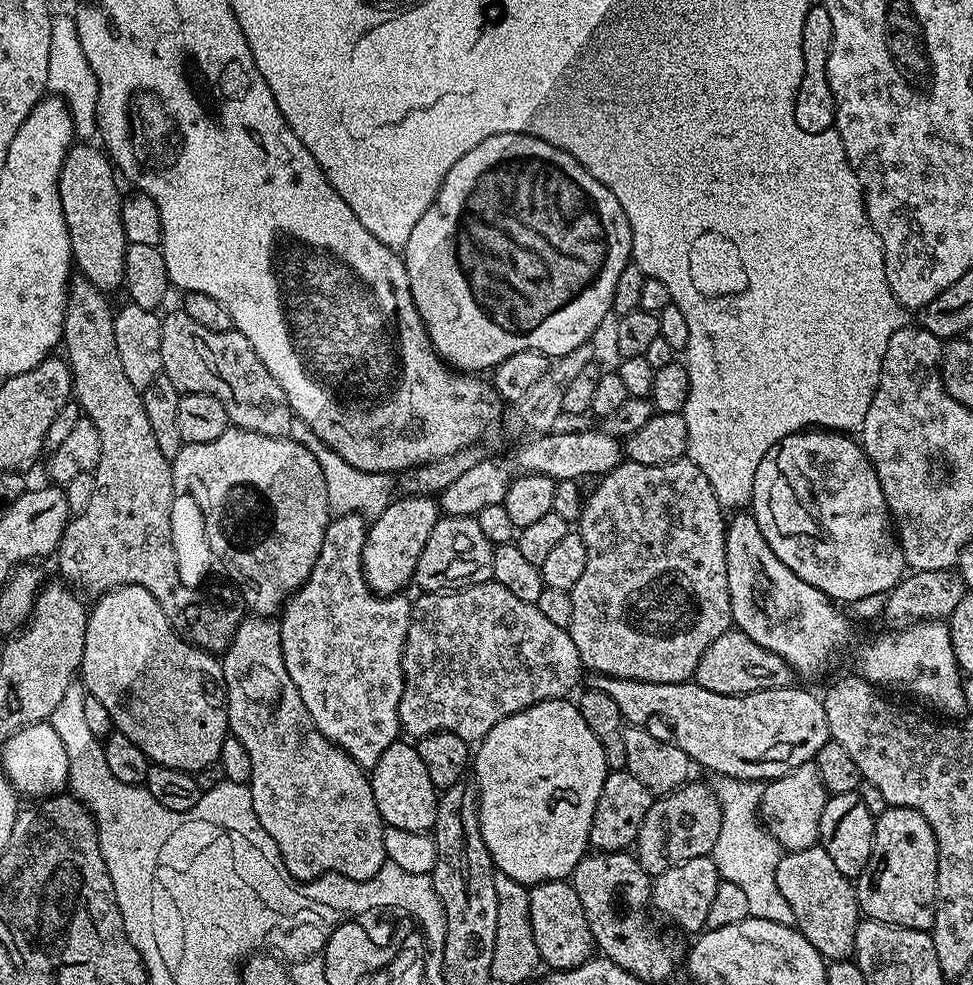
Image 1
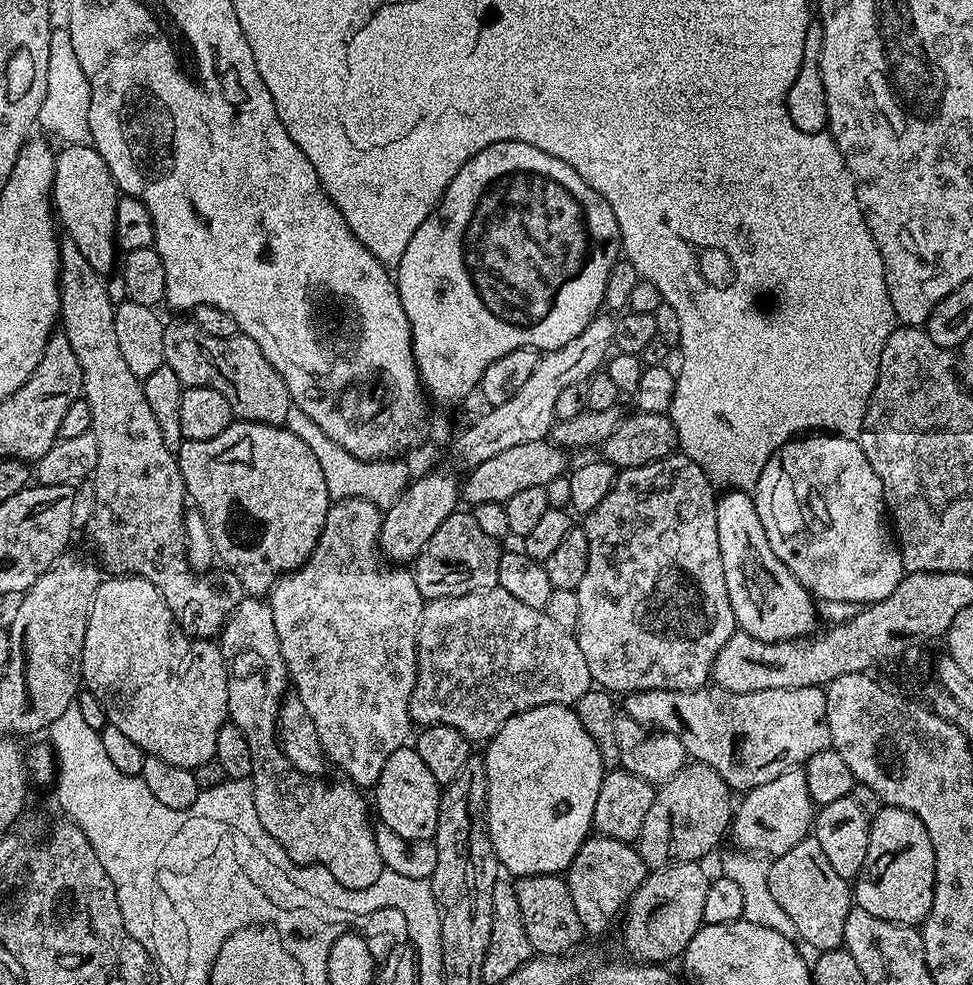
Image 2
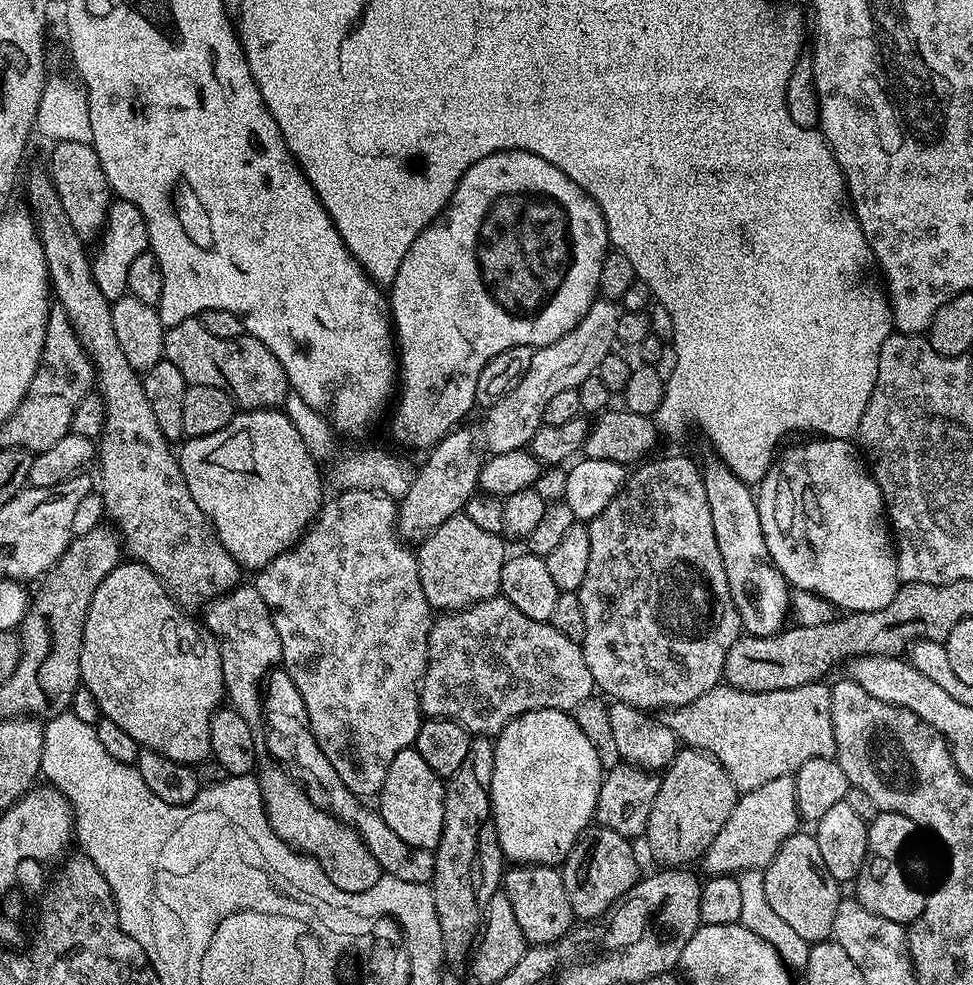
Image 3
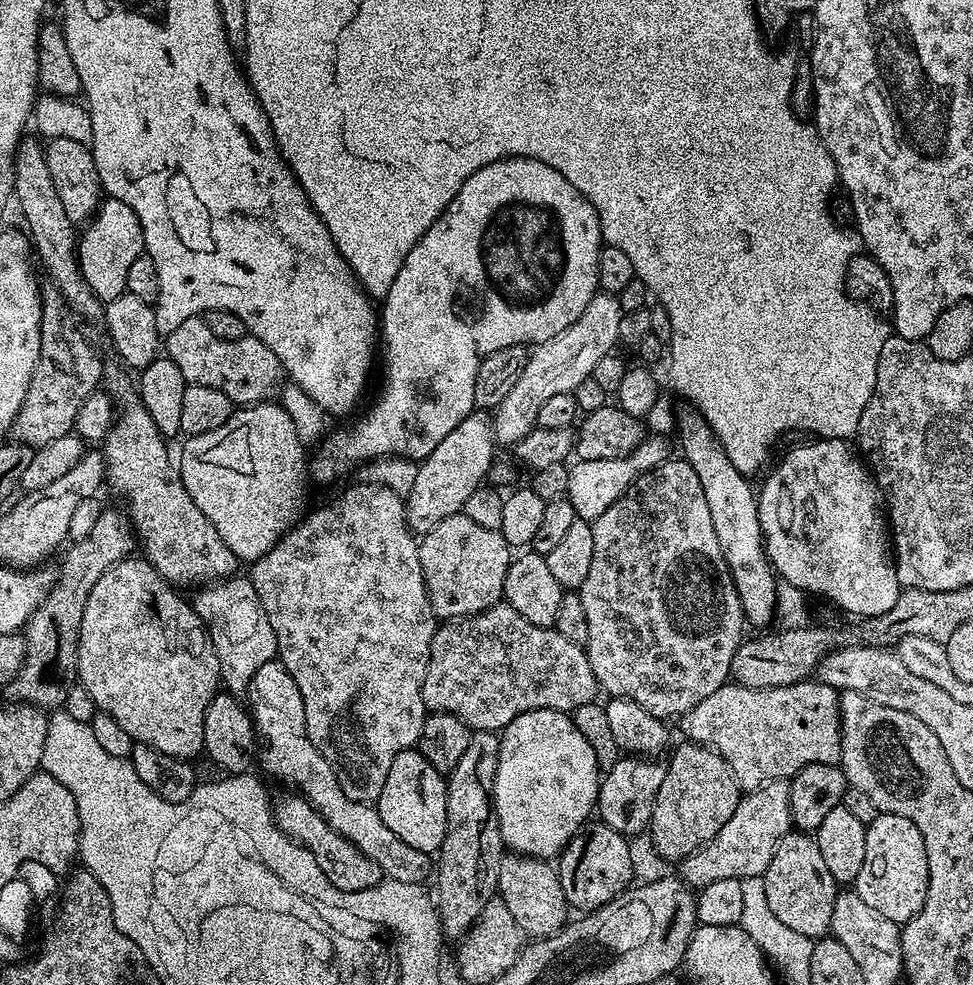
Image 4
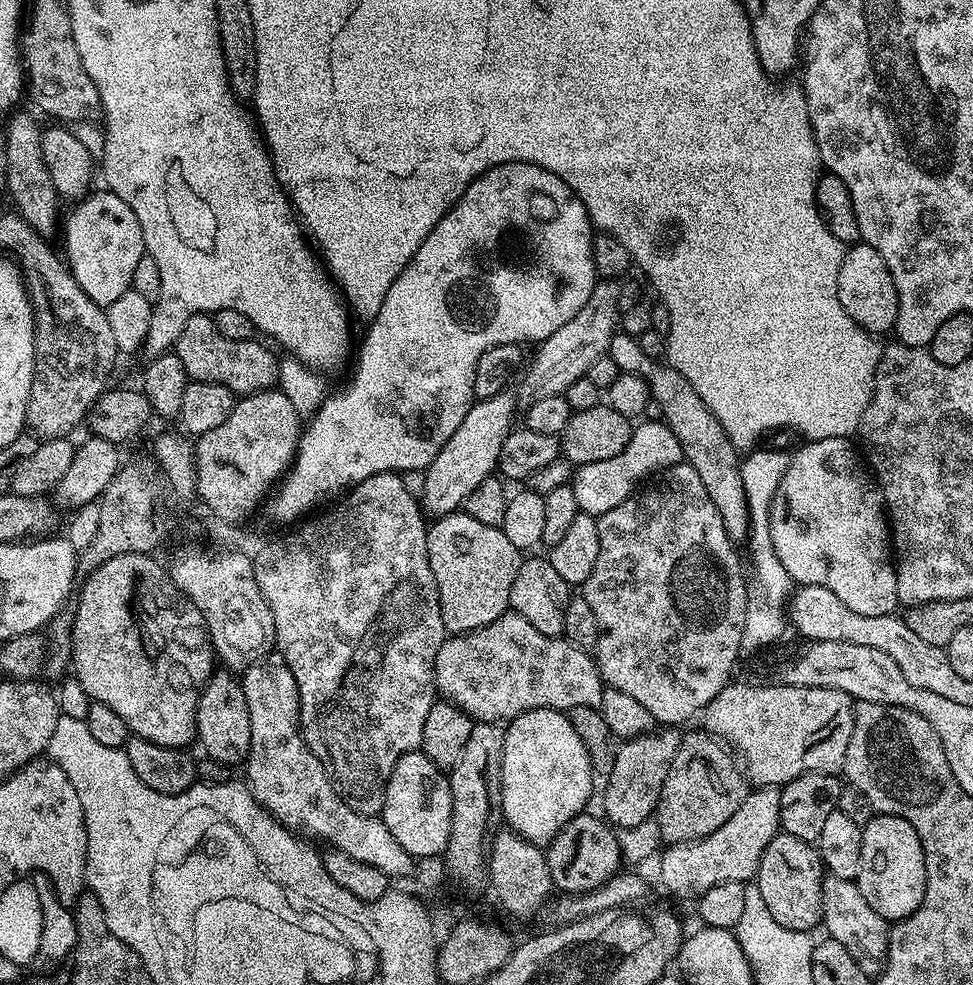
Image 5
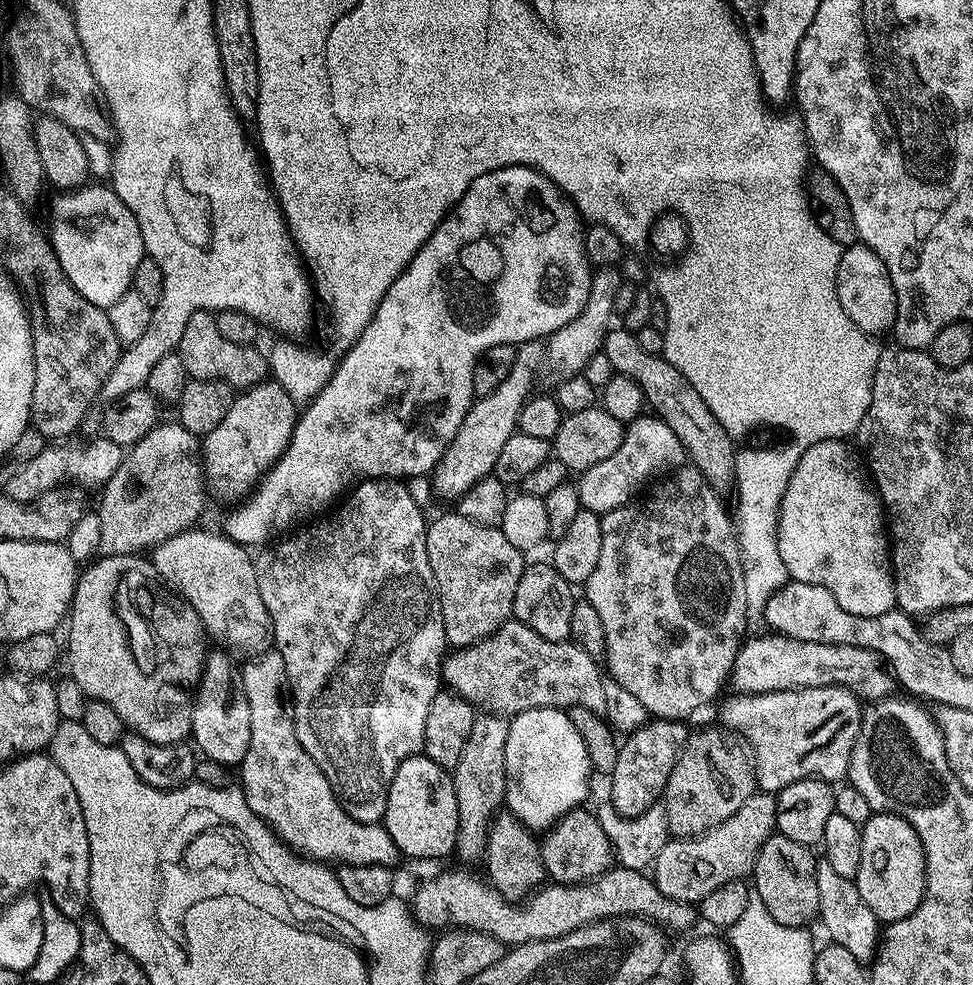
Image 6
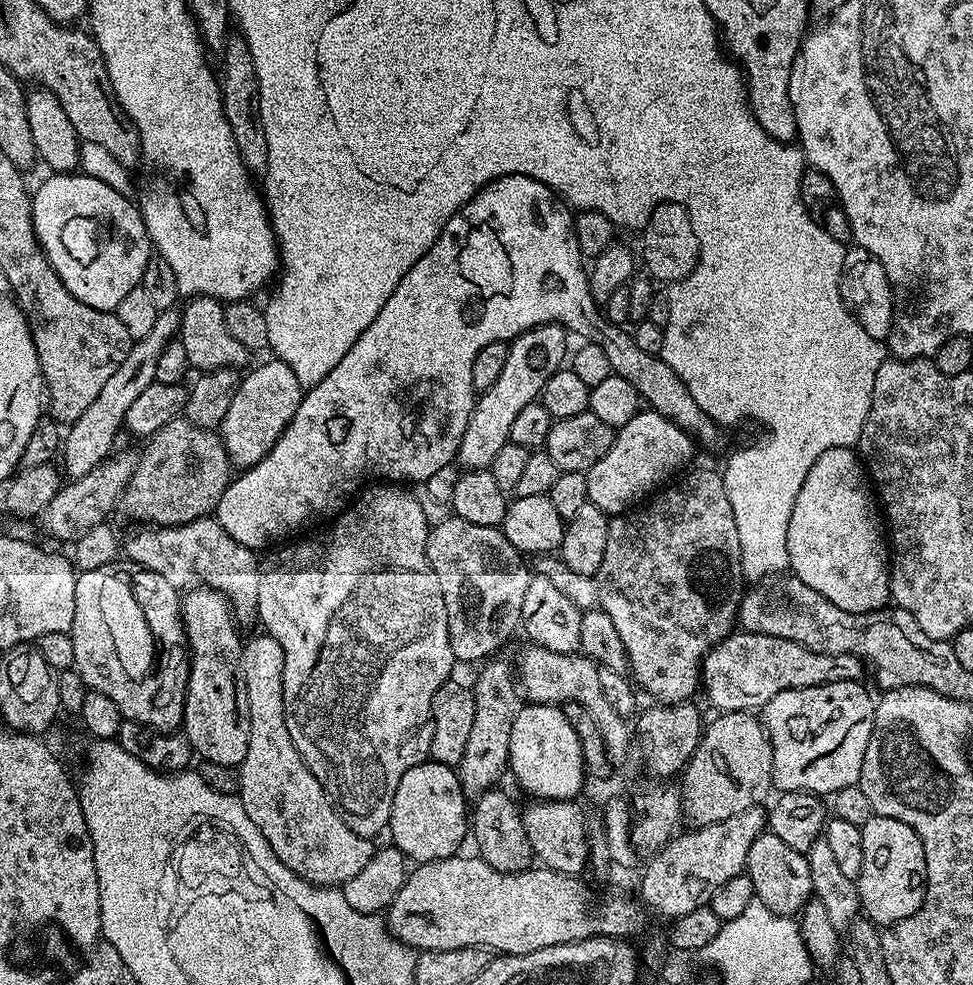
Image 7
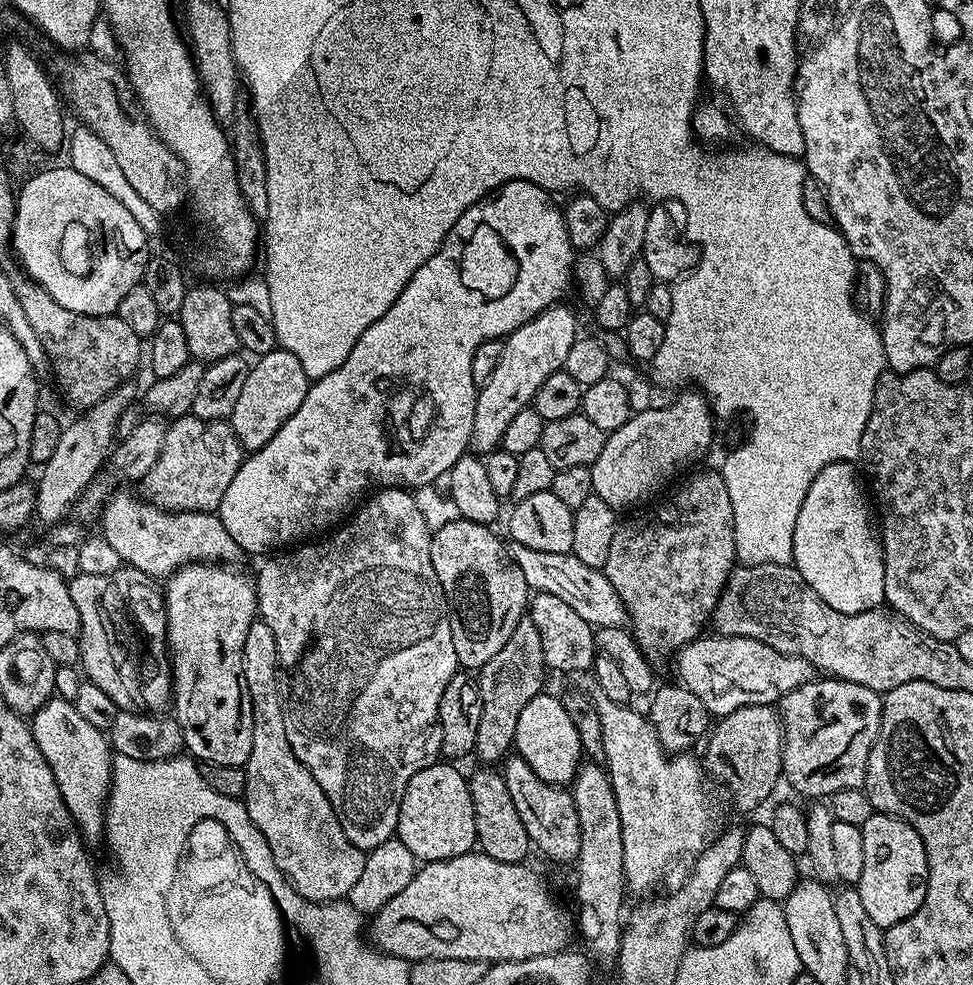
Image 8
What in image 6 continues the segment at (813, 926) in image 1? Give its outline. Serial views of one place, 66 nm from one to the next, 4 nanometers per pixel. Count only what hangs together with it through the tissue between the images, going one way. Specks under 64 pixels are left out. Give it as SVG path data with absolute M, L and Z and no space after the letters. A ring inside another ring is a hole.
M774 834L760 847L760 853L750 877L751 883L754 885L754 895L762 898L762 903L766 905L766 910L770 910L774 922L778 922L782 926L802 928L811 925L811 920L817 919L820 911L818 906L818 878L816 877L817 857L812 856L812 852L813 849L809 845L790 842L790 838L779 834Z

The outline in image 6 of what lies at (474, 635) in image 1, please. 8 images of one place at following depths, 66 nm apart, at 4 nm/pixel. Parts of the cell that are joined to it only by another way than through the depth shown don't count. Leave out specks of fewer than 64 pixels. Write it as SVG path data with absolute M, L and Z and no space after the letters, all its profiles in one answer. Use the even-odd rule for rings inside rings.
M510 619L485 640L469 648L449 651L444 658L442 680L451 691L474 706L494 704L499 713L512 716L535 708L586 706L594 714L605 716L606 697L602 691L605 673L586 650L568 640L547 640L521 620Z

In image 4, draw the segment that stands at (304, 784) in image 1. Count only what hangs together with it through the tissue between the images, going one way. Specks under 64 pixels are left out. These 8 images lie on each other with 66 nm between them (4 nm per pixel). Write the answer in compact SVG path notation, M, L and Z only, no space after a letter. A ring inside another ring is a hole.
M237 574L209 583L197 591L200 593L194 599L196 613L204 621L218 654L220 683L237 698L247 693L254 674L258 674L258 666L266 666L266 662L278 656L274 626L270 626L270 618L266 618L251 579L244 577L243 580L242 576ZM291 795L282 797L280 801L278 799L275 801L276 827L283 830L291 840L296 841L306 850L310 850L310 854L314 854L318 866L322 866L322 874L326 874L326 878L330 878L330 882L334 882L334 886L338 886L338 890L346 890L347 892L366 890L382 879L379 866L370 858L366 858L366 854L362 854L362 850L358 850L358 846L354 846L346 837L333 830L312 809L311 804L303 796Z

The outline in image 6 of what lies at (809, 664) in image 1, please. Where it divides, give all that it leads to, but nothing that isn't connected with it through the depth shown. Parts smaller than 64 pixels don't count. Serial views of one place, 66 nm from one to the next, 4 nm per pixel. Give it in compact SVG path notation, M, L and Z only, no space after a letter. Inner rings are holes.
M662 354L640 358L634 369L634 375L638 386L644 395L645 405L656 415L674 434L678 434L678 442L682 442L687 459L700 473L707 478L709 484L717 490L731 489L735 474L735 460L738 453L734 443L734 437L722 426L722 422L714 416L710 406L702 402L702 394L686 382L686 374L678 370Z

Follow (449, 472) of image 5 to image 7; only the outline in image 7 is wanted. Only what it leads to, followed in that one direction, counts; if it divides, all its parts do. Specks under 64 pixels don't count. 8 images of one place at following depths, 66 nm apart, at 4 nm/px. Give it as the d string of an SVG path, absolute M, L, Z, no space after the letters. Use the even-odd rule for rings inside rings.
M539 324L537 328L523 332L508 344L506 366L502 369L502 374L498 374L490 390L479 393L478 399L472 405L470 422L466 422L466 434L462 434L458 453L461 469L491 469L494 454L498 454L502 446L510 443L510 426L514 426L514 418L518 418L522 406L533 403L544 388L544 383L565 363L564 343L568 339L570 336L564 325Z

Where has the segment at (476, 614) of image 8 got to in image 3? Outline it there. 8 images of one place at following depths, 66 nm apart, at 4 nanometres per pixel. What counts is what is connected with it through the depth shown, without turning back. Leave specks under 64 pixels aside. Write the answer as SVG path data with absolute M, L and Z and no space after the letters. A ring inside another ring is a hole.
M462 514L446 518L446 522L438 526L438 530L434 530L419 541L414 552L418 562L418 578L422 582L422 594L426 594L428 605L434 610L459 610L497 595L500 590L502 566L506 559L503 542L505 543L500 536L486 534L486 530L481 530L475 522L470 522L470 518Z

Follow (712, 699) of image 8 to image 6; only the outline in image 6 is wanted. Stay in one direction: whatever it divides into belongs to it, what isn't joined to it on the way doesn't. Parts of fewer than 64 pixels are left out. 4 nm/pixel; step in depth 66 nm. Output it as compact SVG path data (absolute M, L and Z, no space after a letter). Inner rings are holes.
M767 634L745 639L732 666L730 684L740 694L757 696L763 692L781 692L791 688L848 688L861 701L875 702L891 697L894 677L883 658L874 650L862 646L802 642L789 636Z

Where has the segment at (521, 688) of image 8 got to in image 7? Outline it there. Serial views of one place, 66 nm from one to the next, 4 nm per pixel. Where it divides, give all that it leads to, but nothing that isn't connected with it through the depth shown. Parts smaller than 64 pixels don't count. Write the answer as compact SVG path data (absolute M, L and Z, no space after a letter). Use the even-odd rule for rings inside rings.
M492 658L483 665L476 676L472 693L476 699L474 723L470 730L470 739L466 742L466 754L458 765L460 784L469 797L475 798L499 785L504 772L509 771L510 730L514 730L514 718L522 707L522 689L518 683L518 672L508 660Z

